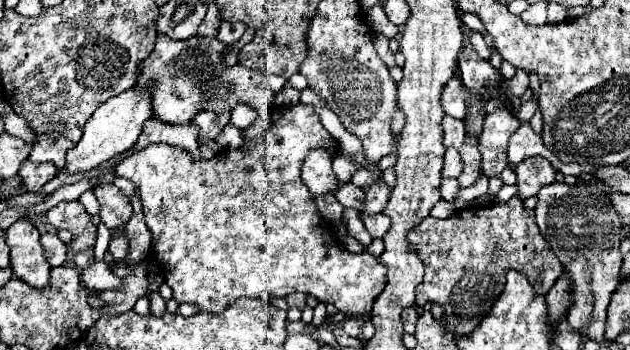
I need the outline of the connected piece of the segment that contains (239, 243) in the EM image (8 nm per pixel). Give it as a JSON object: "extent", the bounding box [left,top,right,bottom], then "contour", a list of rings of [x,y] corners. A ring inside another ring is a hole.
{"extent":[116,104,386,316],"contour":[[[296,104],[296,106],[288,106],[288,108],[278,108],[278,120],[276,118],[258,118],[252,126],[248,126],[244,130],[244,146],[236,148],[236,150],[224,150],[218,152],[214,158],[210,160],[202,160],[202,162],[194,162],[190,158],[190,154],[186,150],[174,148],[174,146],[164,146],[164,144],[156,144],[156,146],[148,146],[132,156],[128,156],[126,160],[122,160],[116,168],[118,176],[124,176],[128,180],[132,180],[142,196],[142,204],[144,204],[144,218],[146,218],[146,226],[152,232],[152,252],[156,256],[156,260],[160,262],[160,266],[164,268],[164,276],[166,276],[166,284],[174,290],[174,300],[178,304],[182,302],[190,302],[190,304],[198,304],[204,310],[210,312],[220,312],[224,310],[224,306],[232,304],[236,298],[240,296],[250,296],[250,298],[262,298],[264,294],[268,296],[276,296],[276,298],[286,298],[292,292],[304,292],[304,294],[312,294],[322,302],[332,302],[342,314],[346,316],[362,316],[368,314],[372,310],[374,300],[378,298],[378,294],[384,290],[386,286],[386,274],[384,274],[384,266],[380,266],[378,258],[374,258],[368,252],[360,252],[360,254],[352,254],[346,248],[340,248],[332,238],[332,228],[324,224],[324,220],[320,218],[316,206],[312,204],[312,194],[308,192],[308,188],[304,186],[304,182],[300,180],[300,166],[304,162],[304,154],[308,154],[308,150],[312,148],[328,148],[332,142],[332,136],[326,132],[326,128],[320,124],[320,118],[314,114],[312,106],[304,106],[304,104]]]}

